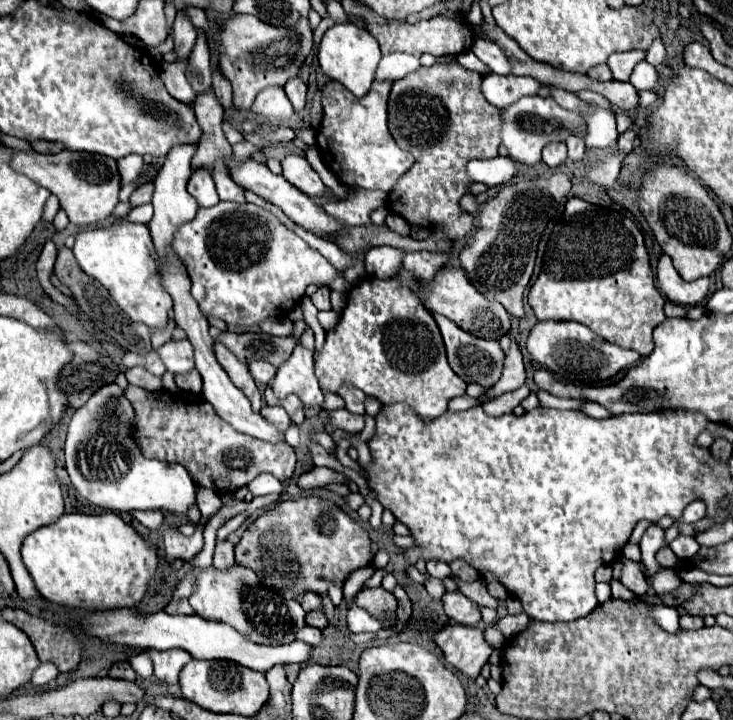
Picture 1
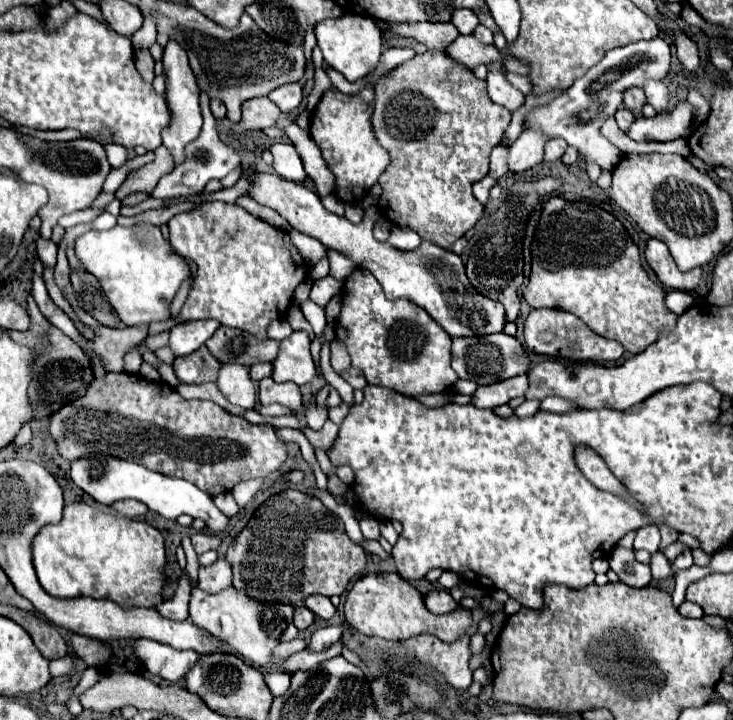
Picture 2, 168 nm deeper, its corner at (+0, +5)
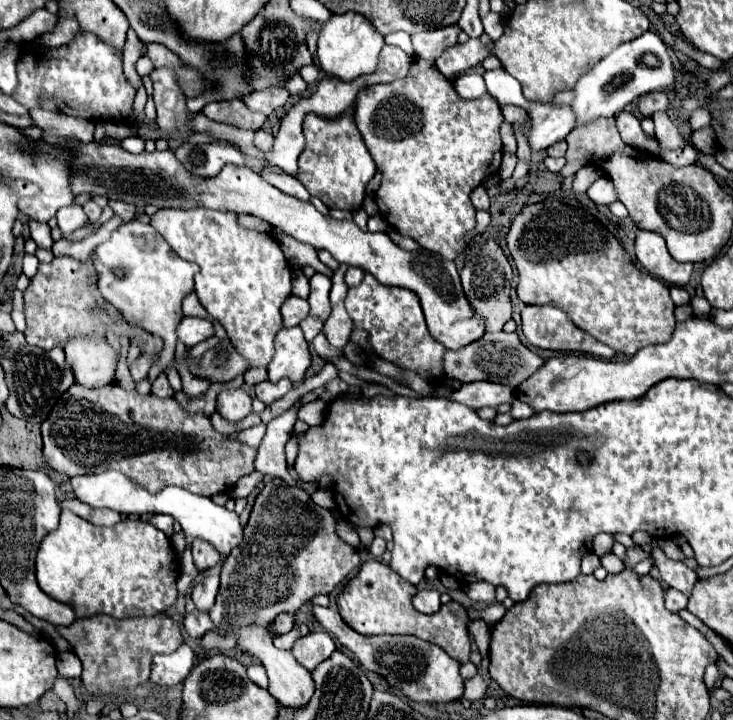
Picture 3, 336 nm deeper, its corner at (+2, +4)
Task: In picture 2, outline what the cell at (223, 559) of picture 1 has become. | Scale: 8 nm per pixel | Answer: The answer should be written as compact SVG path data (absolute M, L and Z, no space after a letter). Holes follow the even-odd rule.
M218 558L210 566L200 568L200 588L204 592L220 592L232 584L232 566L226 558Z

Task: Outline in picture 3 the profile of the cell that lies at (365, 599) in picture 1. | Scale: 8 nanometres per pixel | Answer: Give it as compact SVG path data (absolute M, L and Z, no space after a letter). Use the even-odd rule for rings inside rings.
M366 561L360 571L346 583L346 587L336 595L338 611L342 619L362 635L416 635L424 641L430 641L450 653L458 663L470 661L470 637L468 637L468 613L466 609L450 601L440 607L434 615L422 615L412 609L410 599L414 597L416 587L396 575L386 563Z

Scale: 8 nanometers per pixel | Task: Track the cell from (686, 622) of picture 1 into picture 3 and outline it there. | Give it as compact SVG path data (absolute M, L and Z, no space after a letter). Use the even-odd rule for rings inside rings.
M666 589L666 609L672 611L672 613L678 613L680 609L686 609L686 603L688 599L684 597L684 593L676 591L676 589Z

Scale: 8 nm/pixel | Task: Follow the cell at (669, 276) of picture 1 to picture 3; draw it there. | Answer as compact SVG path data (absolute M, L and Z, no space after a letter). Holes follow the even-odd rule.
M636 231L636 259L652 275L670 285L686 285L692 275L692 263L678 263L670 257L662 235L652 231Z

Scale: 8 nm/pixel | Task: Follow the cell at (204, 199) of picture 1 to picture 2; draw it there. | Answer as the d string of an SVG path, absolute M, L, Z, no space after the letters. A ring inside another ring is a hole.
M200 90L200 108L202 108L202 116L204 116L204 126L202 126L202 132L200 132L198 140L194 140L194 144L190 144L190 148L186 148L186 162L176 166L170 174L160 178L158 186L152 192L154 198L200 194L204 190L204 186L208 184L208 180L212 180L212 178L220 180L226 174L230 174L232 168L236 168L240 164L238 152L232 146L226 146L224 142L220 142L220 138L218 138L216 118L210 112L210 98L208 98L208 94L204 90Z

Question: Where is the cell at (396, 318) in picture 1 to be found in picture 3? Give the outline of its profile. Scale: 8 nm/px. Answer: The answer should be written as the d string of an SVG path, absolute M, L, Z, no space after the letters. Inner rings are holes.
M366 273L362 283L348 291L346 309L354 325L368 333L368 341L378 357L392 361L402 369L416 371L420 377L428 381L438 381L444 377L442 355L446 349L428 333L420 309L420 299L414 291L382 285L372 273Z

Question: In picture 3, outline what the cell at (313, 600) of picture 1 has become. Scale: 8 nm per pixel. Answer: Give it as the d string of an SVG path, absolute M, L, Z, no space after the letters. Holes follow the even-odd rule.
M314 607L314 617L332 637L336 637L348 651L356 655L358 663L366 671L382 675L392 687L398 687L406 699L416 703L448 703L462 697L464 681L458 673L460 663L454 661L444 649L414 635L360 635L342 621L338 611L328 607Z

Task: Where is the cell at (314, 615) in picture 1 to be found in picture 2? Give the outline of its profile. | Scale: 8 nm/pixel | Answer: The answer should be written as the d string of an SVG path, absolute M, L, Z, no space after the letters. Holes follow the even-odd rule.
M306 606L296 608L294 612L294 624L298 630L306 630L314 622L314 612L310 612Z

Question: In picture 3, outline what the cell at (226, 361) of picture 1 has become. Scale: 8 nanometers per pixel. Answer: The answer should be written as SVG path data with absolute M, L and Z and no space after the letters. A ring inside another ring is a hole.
M222 389L218 393L216 411L230 423L242 421L252 411L252 399L242 389Z

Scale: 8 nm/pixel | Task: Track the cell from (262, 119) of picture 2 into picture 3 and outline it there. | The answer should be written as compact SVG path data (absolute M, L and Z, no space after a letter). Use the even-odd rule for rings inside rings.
M230 99L230 101L214 101L208 103L202 113L218 123L228 123L240 129L260 129L262 123L266 121L266 115L262 113L252 113L246 105L242 105L240 99Z

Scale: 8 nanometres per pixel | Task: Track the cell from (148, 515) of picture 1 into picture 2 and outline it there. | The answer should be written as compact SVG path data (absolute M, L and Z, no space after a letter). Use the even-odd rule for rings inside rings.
M122 500L118 504L112 504L112 508L118 514L126 516L126 518L140 518L140 516L144 516L148 512L148 506L142 504L142 502L138 502L138 500Z

